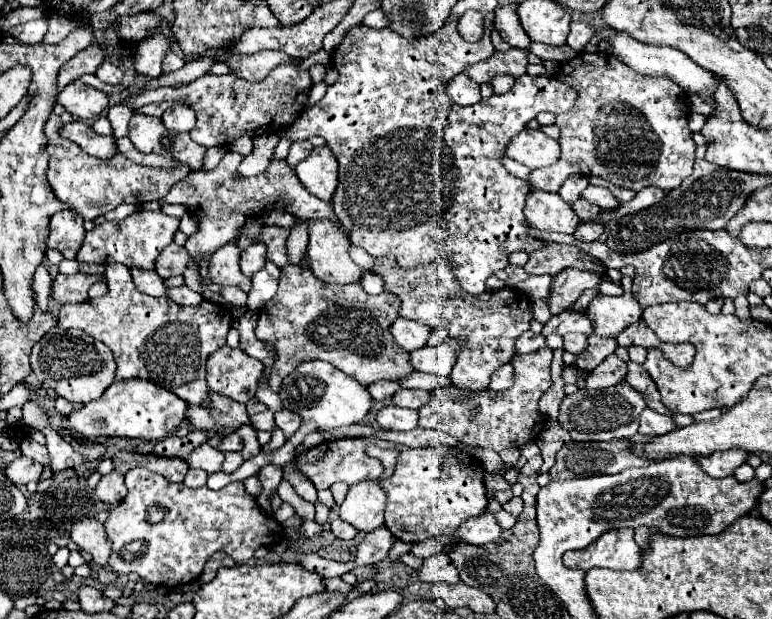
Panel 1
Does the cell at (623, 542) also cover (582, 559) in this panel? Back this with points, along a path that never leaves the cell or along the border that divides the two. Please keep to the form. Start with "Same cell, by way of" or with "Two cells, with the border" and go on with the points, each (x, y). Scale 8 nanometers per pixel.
Same cell, by way of (616, 560), (592, 562)

